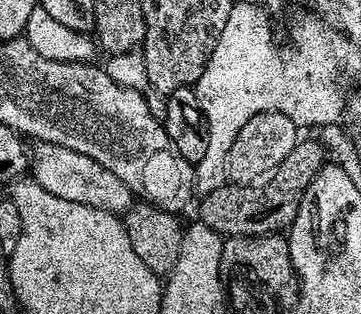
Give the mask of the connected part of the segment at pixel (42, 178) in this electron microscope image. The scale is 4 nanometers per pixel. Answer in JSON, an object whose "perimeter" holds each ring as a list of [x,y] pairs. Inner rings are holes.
{"perimeter":[[[37,141],[32,146],[31,177],[43,187],[43,191],[51,191],[51,195],[59,195],[59,199],[71,199],[71,203],[99,207],[99,211],[124,215],[135,204],[135,194],[119,175],[115,175],[115,171],[107,171],[107,167],[95,163],[91,155],[79,155],[79,151],[71,151],[71,147],[50,141]]]}

